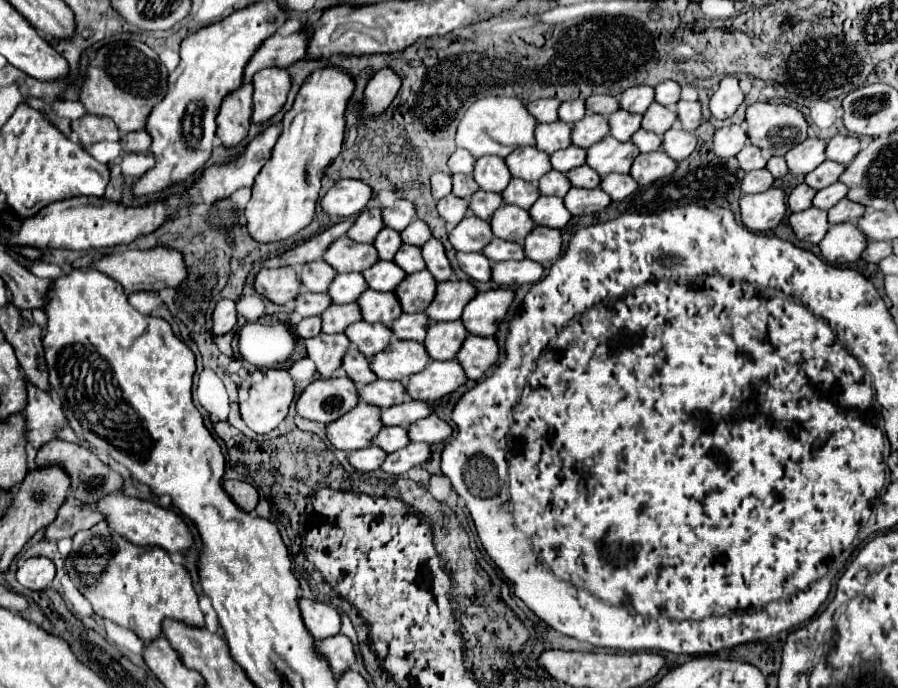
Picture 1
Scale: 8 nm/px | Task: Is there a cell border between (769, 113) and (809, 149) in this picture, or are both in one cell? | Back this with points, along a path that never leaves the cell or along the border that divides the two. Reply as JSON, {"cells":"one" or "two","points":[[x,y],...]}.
{"cells":"two","points":[[784,157],[784,154],[787,154],[788,150],[791,150],[794,146],[801,144],[802,142],[804,142],[804,140],[807,140],[807,138]]}

